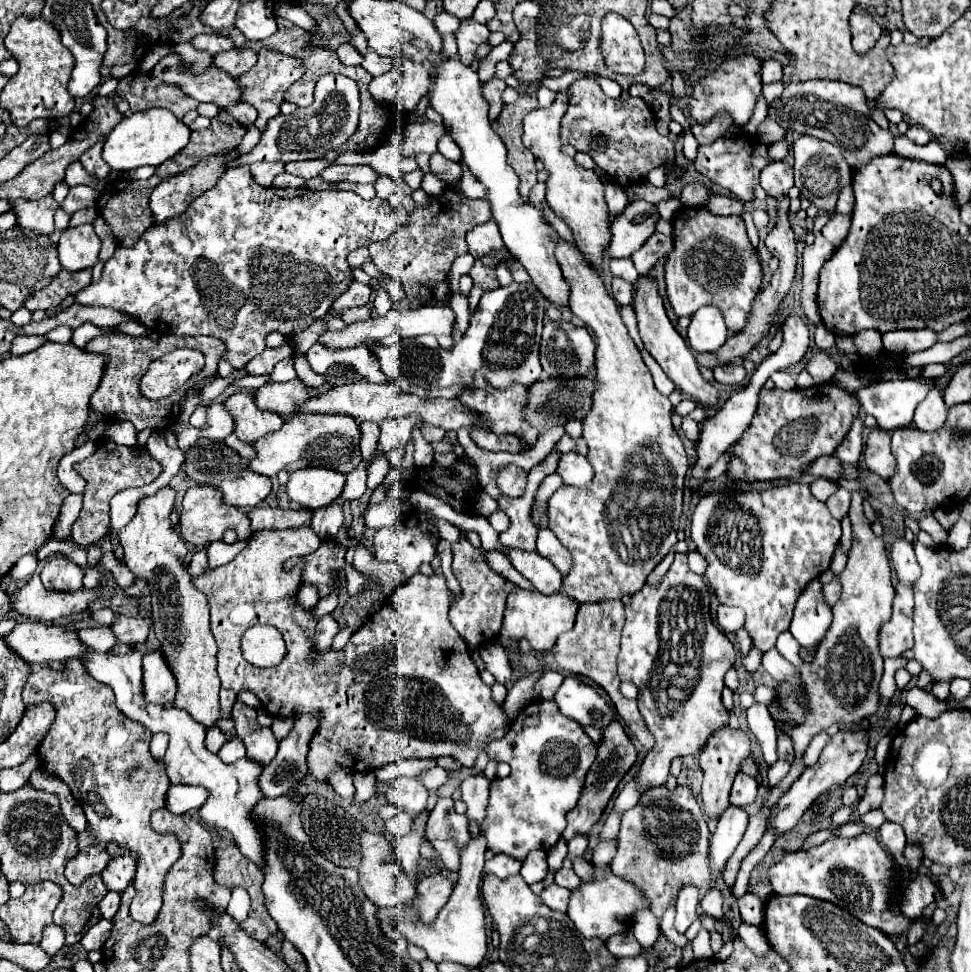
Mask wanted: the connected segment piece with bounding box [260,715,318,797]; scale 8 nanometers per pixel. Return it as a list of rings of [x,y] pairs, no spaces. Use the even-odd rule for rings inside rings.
[[[302,715],[300,719],[294,719],[292,731],[280,741],[276,757],[266,765],[264,775],[260,777],[260,789],[264,795],[276,797],[292,793],[296,785],[310,773],[306,755],[316,723],[316,715]]]

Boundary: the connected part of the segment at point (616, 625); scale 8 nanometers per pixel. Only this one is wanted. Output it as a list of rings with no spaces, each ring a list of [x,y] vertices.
[[[608,601],[608,603],[584,603],[578,607],[578,615],[576,615],[576,625],[572,631],[566,631],[558,637],[552,655],[558,663],[558,669],[566,675],[582,675],[588,677],[592,681],[596,681],[596,685],[600,685],[612,699],[618,715],[626,721],[626,725],[630,727],[630,731],[636,735],[636,739],[642,743],[642,747],[646,751],[650,751],[654,747],[654,735],[648,731],[636,701],[626,699],[618,685],[618,673],[616,673],[616,657],[620,651],[620,631],[624,625],[624,605],[620,601]]]

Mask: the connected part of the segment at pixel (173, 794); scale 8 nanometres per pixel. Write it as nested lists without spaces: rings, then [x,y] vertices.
[[[170,785],[166,795],[166,809],[172,813],[198,811],[208,799],[208,789],[200,785]]]

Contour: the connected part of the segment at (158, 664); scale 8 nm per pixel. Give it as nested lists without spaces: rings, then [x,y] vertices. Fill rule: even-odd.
[[[162,649],[146,651],[144,655],[144,697],[148,703],[168,703],[178,691],[176,677],[162,653]]]

